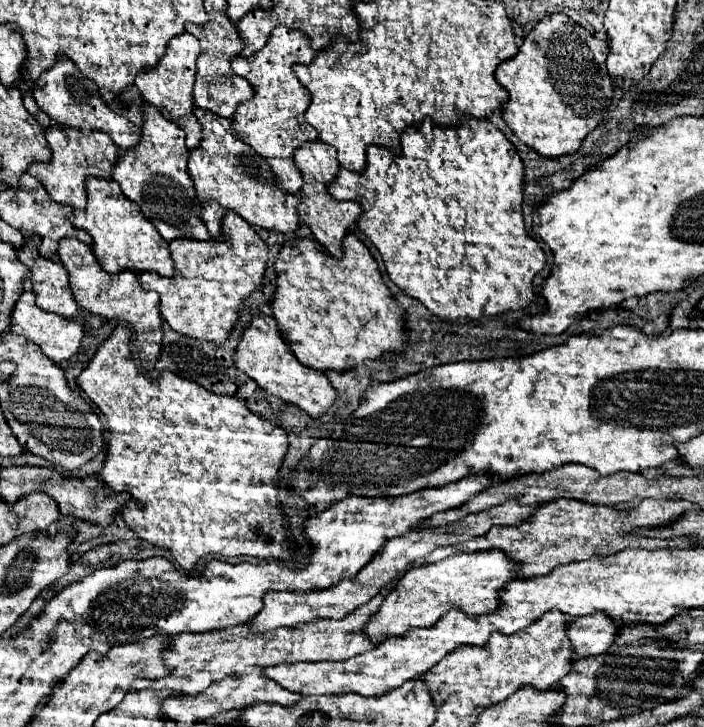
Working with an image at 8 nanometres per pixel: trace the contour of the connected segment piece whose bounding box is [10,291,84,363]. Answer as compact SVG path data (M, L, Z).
M24 291L20 295L20 299L16 301L14 311L12 311L10 331L18 333L18 335L24 335L26 339L34 341L42 349L42 353L46 357L52 357L54 363L62 363L62 361L70 359L74 353L78 353L82 337L84 337L84 331L82 331L80 323L76 323L72 319L64 319L64 317L60 317L56 313L48 313L48 311L36 307L32 291Z

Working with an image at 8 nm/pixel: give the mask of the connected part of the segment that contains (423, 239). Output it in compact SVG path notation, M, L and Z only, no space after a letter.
M464 115L452 127L438 127L430 117L422 119L420 125L402 133L400 149L396 155L386 147L372 145L366 149L364 171L354 173L340 167L336 181L328 183L328 191L336 199L360 199L362 215L356 223L380 251L390 279L432 313L452 321L460 317L476 321L484 313L498 315L524 309L528 305L526 293L546 257L524 229L524 165L516 147L488 119Z

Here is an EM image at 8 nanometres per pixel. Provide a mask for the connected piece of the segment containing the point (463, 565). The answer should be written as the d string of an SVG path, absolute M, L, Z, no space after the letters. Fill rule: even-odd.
M500 549L480 551L480 553L460 553L426 565L420 569L410 569L396 585L396 589L384 599L380 611L368 621L366 633L374 643L382 643L390 635L406 633L414 627L434 625L448 609L462 609L470 617L480 617L492 613L500 605L498 591L504 583L512 581L512 561L500 553Z

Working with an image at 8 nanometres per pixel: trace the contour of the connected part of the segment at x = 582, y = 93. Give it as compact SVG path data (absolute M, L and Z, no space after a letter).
M562 13L546 15L526 35L518 53L502 61L496 69L498 83L508 91L508 103L502 109L502 117L508 123L508 127L518 135L520 141L524 141L528 147L532 147L544 157L560 157L578 151L584 137L600 125L604 109L608 105L608 97L604 91L606 87L614 85L614 79L608 75L606 69L606 57L606 41L600 41L582 25L574 23L570 17Z

